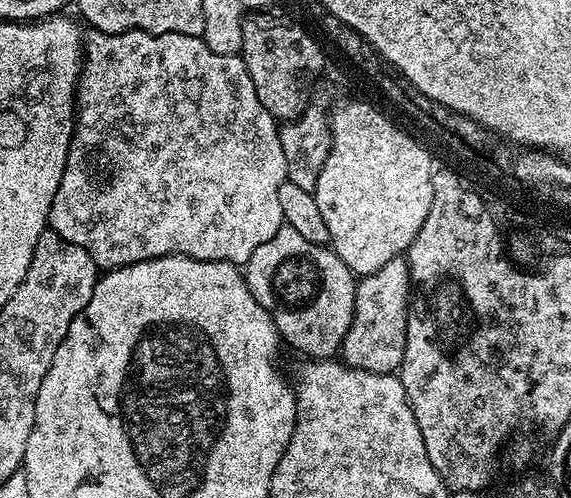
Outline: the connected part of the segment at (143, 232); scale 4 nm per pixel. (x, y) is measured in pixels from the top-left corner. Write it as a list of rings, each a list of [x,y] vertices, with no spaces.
[[[95,30],[89,33],[84,42],[80,81],[76,84],[74,127],[66,170],[62,170],[62,182],[58,182],[58,194],[54,194],[48,215],[51,231],[66,238],[66,242],[74,242],[74,246],[82,246],[100,270],[122,268],[163,256],[189,256],[195,260],[225,260],[237,266],[247,265],[250,254],[254,254],[262,242],[270,242],[270,238],[285,227],[278,190],[282,190],[288,178],[288,167],[286,154],[282,154],[278,121],[272,117],[270,110],[266,110],[266,106],[262,106],[262,102],[258,102],[258,93],[254,91],[254,82],[250,82],[246,62],[239,54],[214,54],[203,38],[190,34],[155,36],[138,31],[106,34]]]

